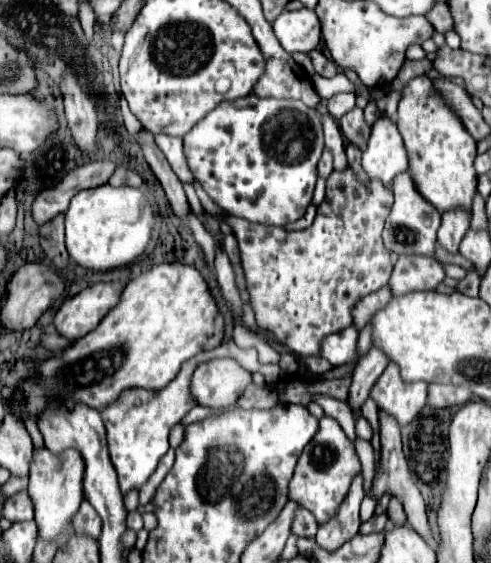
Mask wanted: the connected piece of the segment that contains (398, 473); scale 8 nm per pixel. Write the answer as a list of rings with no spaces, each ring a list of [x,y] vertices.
[[[378,410],[378,422],[380,422],[380,442],[382,442],[382,462],[380,462],[380,470],[374,478],[374,486],[372,486],[372,494],[376,498],[380,498],[384,492],[392,492],[404,506],[406,518],[412,524],[412,528],[428,542],[434,546],[434,536],[430,532],[430,524],[428,524],[428,516],[426,516],[426,506],[424,500],[418,492],[418,488],[412,482],[412,476],[408,472],[408,464],[406,458],[402,454],[402,442],[400,442],[400,426],[394,418],[390,418],[390,414],[384,414],[384,410]]]

